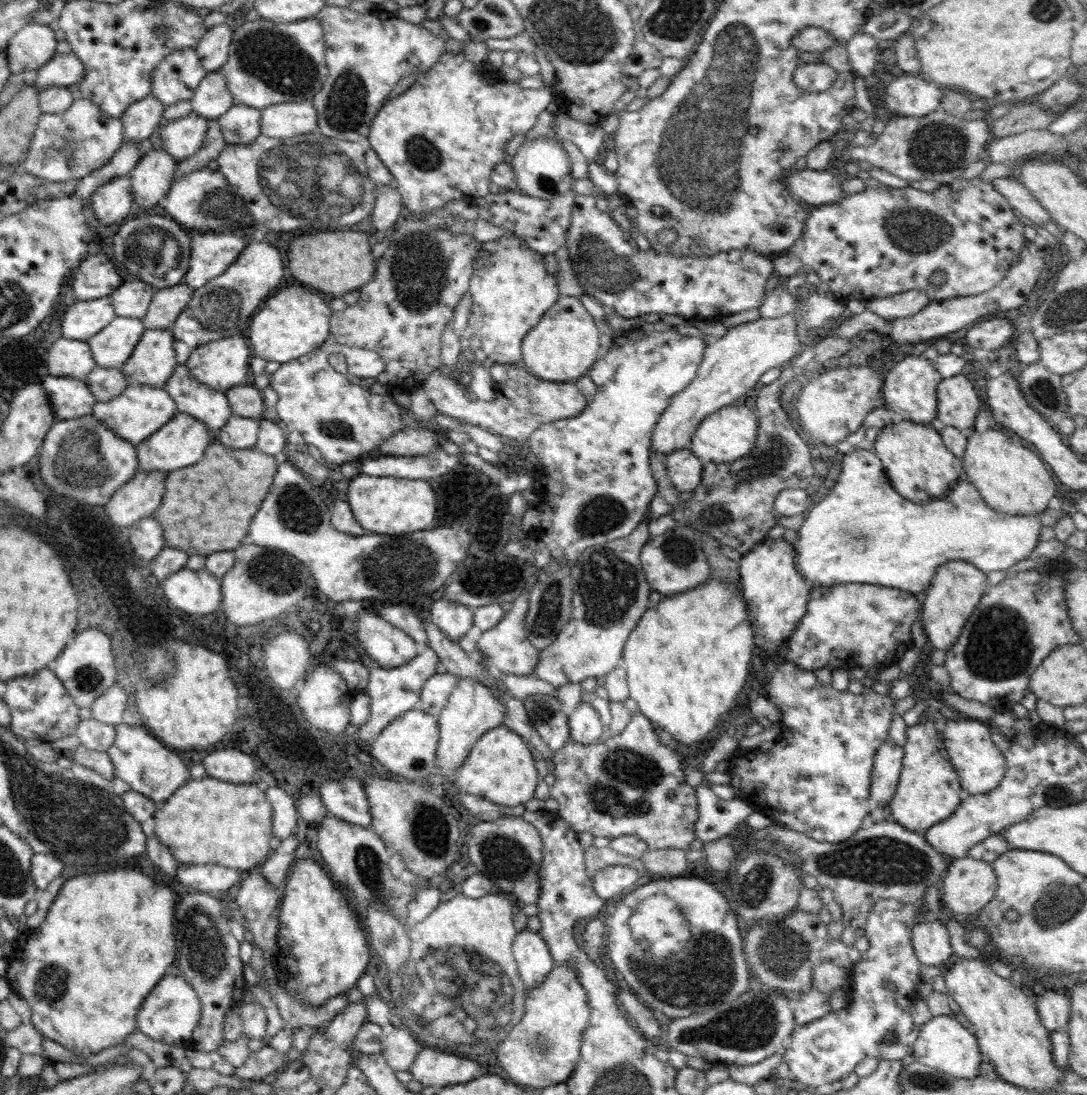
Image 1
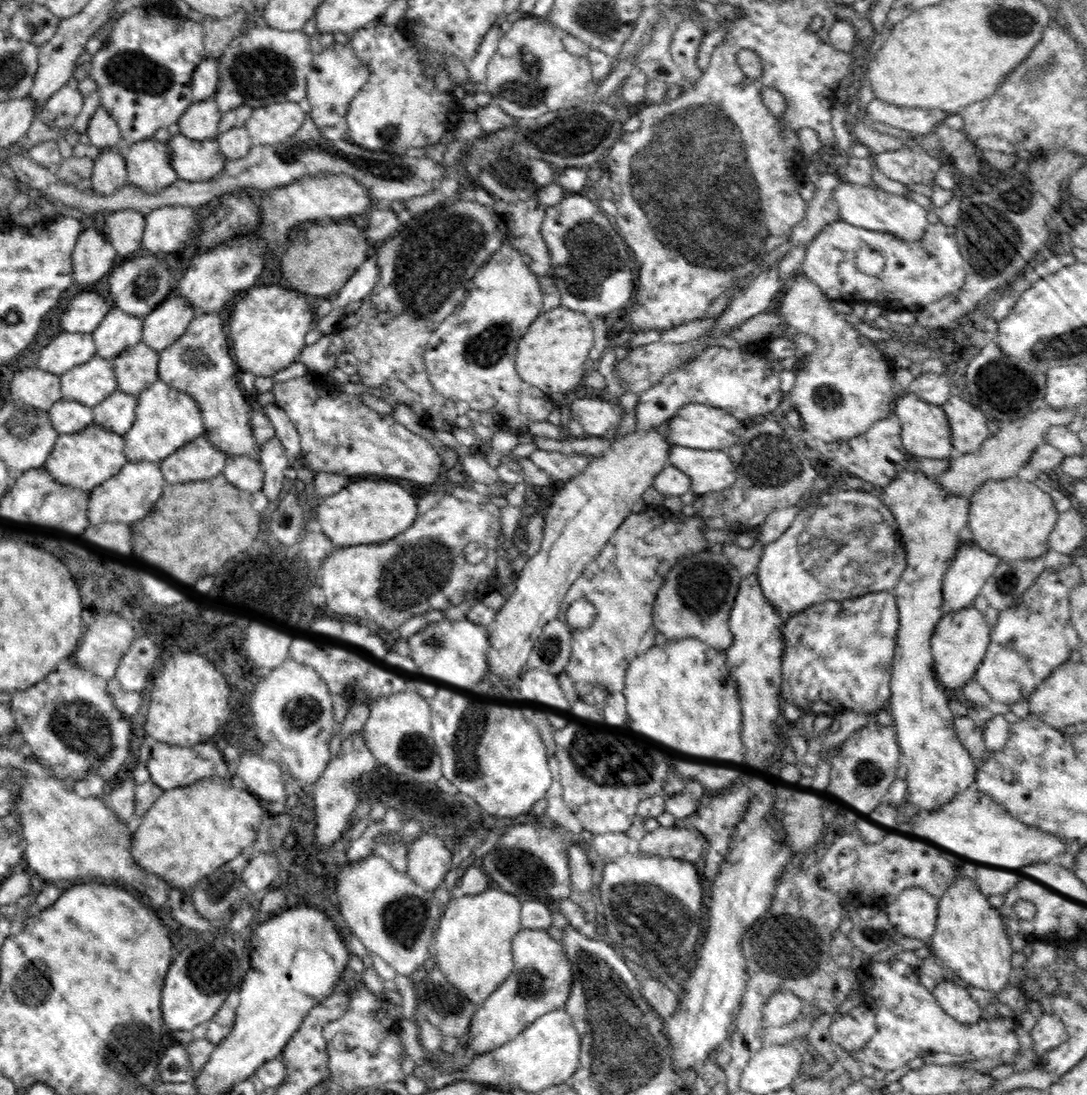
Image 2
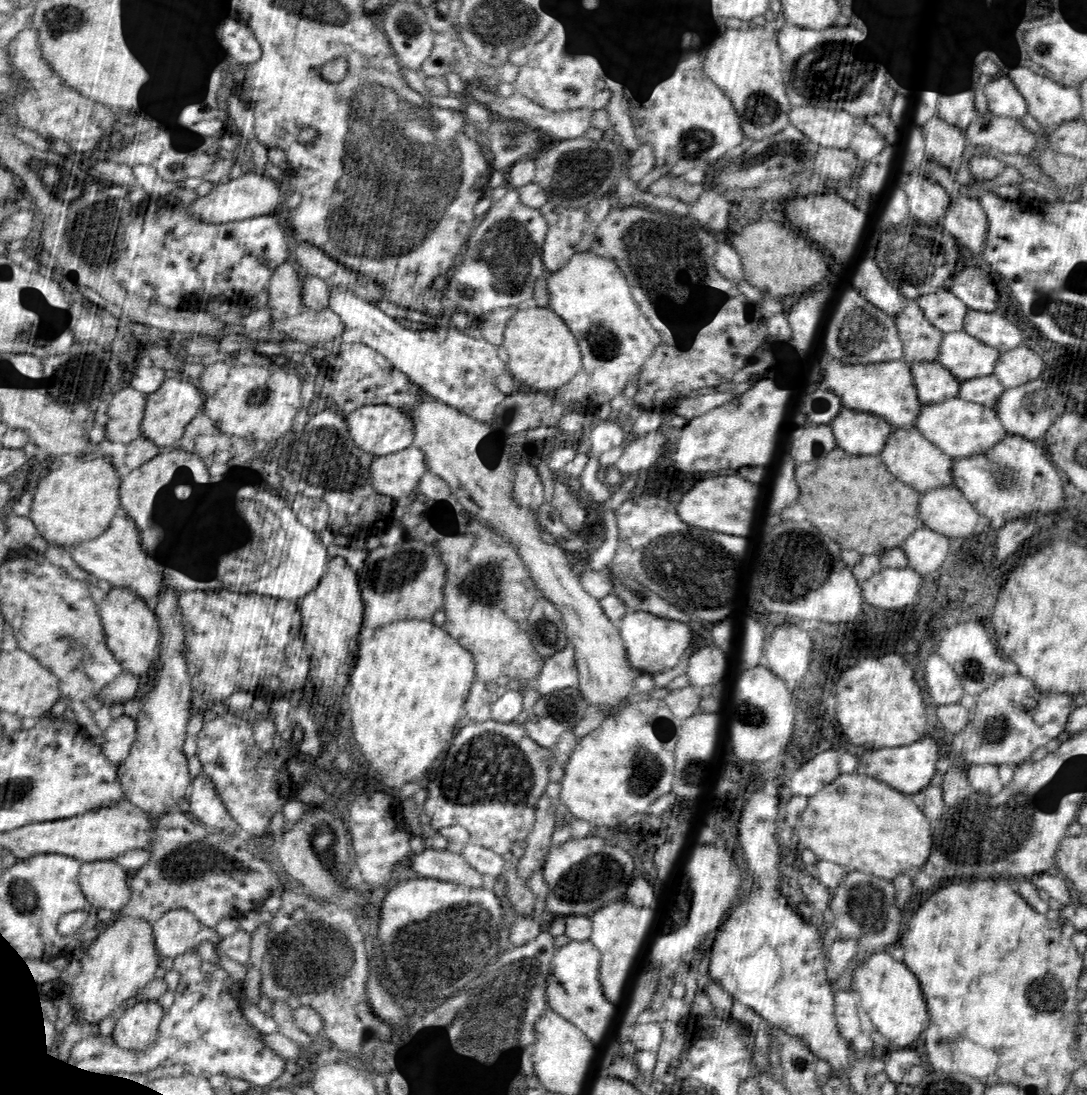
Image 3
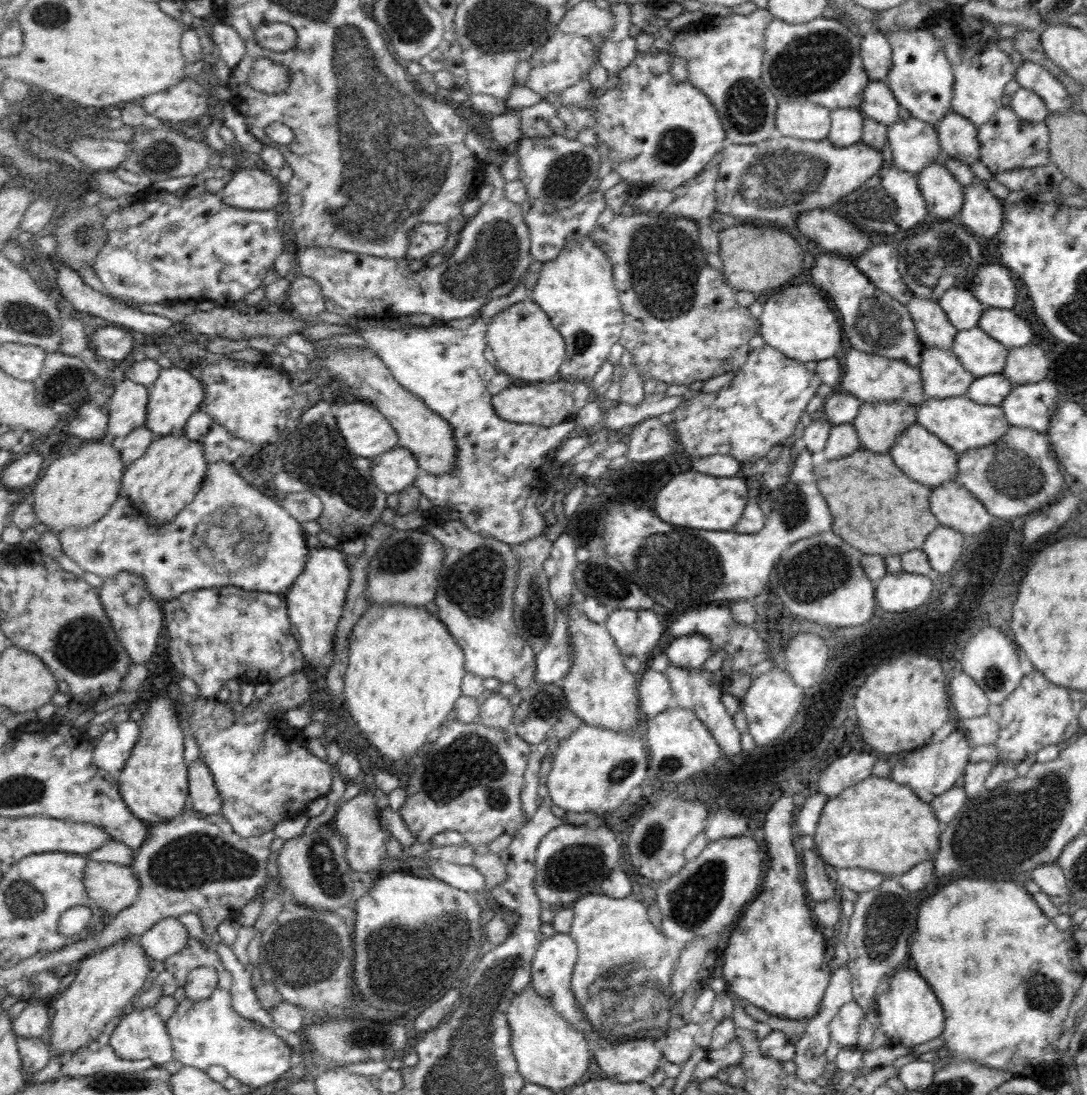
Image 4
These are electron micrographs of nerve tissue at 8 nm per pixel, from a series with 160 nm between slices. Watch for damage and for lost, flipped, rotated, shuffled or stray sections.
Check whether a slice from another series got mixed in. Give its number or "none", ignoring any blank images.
none

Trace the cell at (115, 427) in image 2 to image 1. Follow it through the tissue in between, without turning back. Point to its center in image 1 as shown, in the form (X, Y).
(153, 361)

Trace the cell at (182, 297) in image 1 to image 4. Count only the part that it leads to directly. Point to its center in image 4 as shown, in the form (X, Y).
(934, 330)

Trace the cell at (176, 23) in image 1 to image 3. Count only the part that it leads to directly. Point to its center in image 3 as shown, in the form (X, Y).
(955, 103)

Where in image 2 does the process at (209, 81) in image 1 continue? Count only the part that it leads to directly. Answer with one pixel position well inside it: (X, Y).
(201, 121)

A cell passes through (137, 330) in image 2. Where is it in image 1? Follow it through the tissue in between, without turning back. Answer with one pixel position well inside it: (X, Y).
(131, 300)

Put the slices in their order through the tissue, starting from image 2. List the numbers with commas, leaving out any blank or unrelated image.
2, 3, 4, 1

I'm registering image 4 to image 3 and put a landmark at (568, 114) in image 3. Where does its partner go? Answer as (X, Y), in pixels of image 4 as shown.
(561, 112)

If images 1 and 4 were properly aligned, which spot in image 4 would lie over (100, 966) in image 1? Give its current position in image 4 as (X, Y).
(986, 966)

